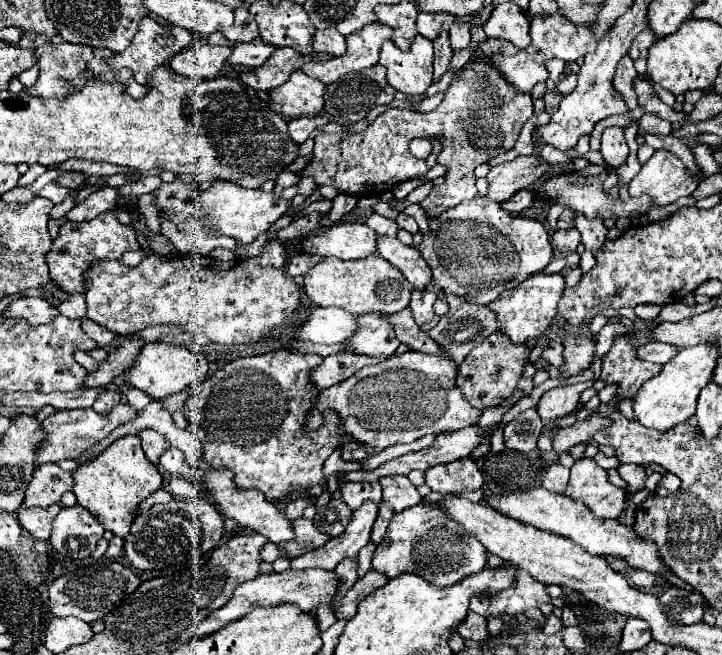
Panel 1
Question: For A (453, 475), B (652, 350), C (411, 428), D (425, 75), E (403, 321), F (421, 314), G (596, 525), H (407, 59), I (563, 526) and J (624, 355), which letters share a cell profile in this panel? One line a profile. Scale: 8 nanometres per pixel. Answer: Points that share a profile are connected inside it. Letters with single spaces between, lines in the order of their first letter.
A
B
C
D H
E
F
G I
J

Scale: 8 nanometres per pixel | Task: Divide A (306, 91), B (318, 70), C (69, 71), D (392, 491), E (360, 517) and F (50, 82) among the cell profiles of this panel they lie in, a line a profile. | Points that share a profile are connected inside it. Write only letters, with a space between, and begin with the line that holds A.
A
B
C F
D
E

